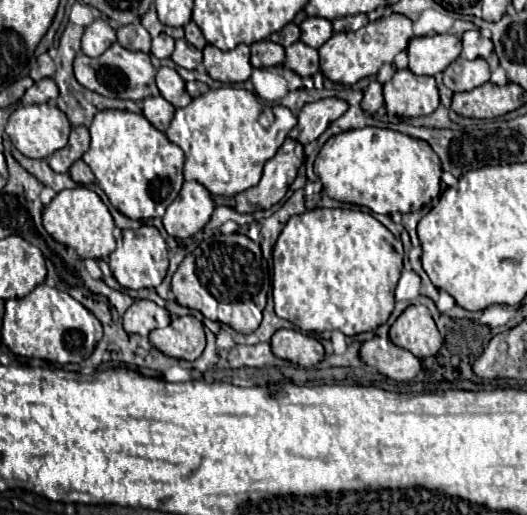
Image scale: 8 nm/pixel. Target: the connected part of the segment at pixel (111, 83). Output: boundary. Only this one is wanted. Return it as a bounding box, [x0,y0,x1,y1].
[74,43,158,101]

